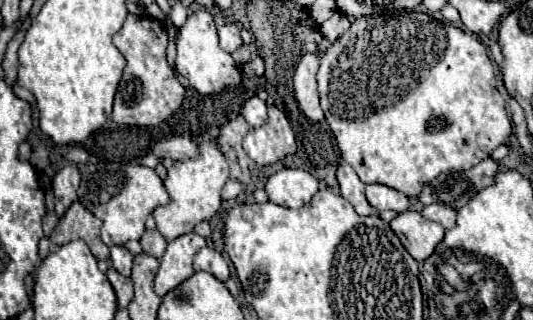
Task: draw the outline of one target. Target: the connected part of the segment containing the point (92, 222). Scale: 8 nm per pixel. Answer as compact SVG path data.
M77 201L67 209L65 217L53 229L51 241L55 245L65 245L73 239L83 239L97 259L109 259L109 247L101 241L99 229L101 221Z

